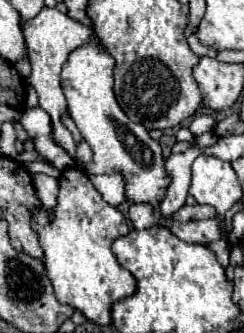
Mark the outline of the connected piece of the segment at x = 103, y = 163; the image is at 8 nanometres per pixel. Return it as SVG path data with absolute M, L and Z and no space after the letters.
M98 35L90 37L86 45L74 49L68 55L68 61L62 67L60 73L60 85L68 103L68 113L74 119L82 139L90 145L94 157L92 163L86 167L92 175L104 175L104 173L120 173L124 179L124 193L126 199L132 203L150 203L154 209L156 221L166 227L170 233L174 233L178 239L188 243L206 245L212 239L220 239L220 223L218 219L204 219L204 221L174 221L166 219L160 213L160 201L166 195L166 189L170 185L170 175L164 169L164 157L158 141L154 141L148 135L148 129L140 123L134 123L126 117L126 113L120 109L116 95L112 91L114 85L114 59L100 41Z

